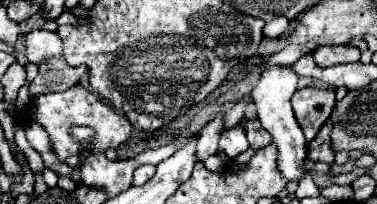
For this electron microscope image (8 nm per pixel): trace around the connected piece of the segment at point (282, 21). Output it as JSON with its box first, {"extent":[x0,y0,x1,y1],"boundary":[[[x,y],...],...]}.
{"extent":[264,17,290,39],"boundary":[[[274,17],[270,23],[266,23],[266,27],[264,27],[264,37],[268,37],[268,39],[278,39],[278,37],[282,37],[282,35],[286,33],[288,25],[290,25],[290,21],[288,21],[286,17]]]}

